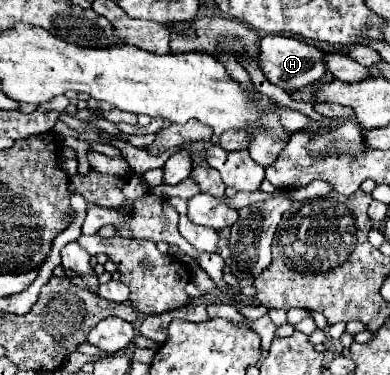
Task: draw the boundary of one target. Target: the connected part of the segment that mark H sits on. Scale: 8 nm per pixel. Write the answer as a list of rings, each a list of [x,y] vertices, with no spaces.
[[[263,36],[261,40],[261,58],[259,58],[259,66],[265,74],[267,80],[271,80],[273,84],[281,86],[283,90],[299,90],[307,84],[313,84],[315,80],[319,80],[327,68],[325,68],[325,58],[327,52],[323,52],[321,48],[313,46],[313,44],[305,44],[303,40],[295,40],[289,36]]]

